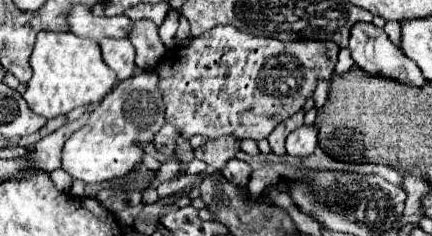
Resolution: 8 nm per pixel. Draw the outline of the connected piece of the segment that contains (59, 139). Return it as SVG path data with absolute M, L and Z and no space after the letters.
M85 113L81 119L73 121L73 123L67 123L63 125L61 129L57 129L55 133L43 137L35 147L33 151L29 152L31 157L31 163L37 167L38 170L42 171L53 171L53 169L59 169L61 167L61 149L65 145L65 141L69 139L69 135L73 131L77 131L85 121L87 121L89 113Z

